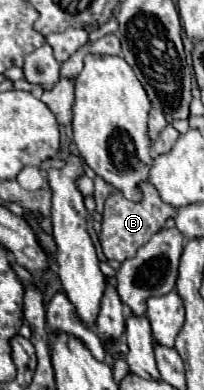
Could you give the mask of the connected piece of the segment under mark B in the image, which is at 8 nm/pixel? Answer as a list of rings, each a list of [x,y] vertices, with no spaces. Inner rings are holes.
[[[143,182],[141,184],[141,190],[143,190],[143,200],[141,202],[127,200],[121,192],[111,194],[107,198],[107,202],[105,202],[105,210],[103,210],[103,230],[99,232],[99,242],[103,246],[103,254],[109,260],[125,262],[127,258],[133,258],[137,254],[137,248],[141,248],[145,242],[149,242],[149,238],[169,218],[173,218],[177,214],[177,208],[169,208],[169,204],[165,204],[157,196],[157,190],[153,188],[153,184]]]

